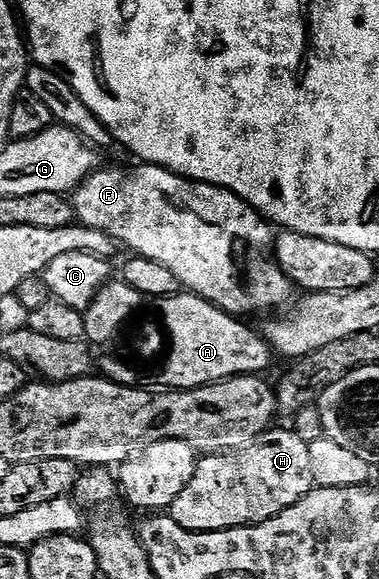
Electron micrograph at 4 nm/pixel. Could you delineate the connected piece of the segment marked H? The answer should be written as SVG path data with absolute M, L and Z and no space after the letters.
M269 428L253 442L237 450L204 454L190 476L190 484L178 492L170 516L182 528L194 532L256 526L278 516L314 488L310 472L310 448L292 428Z

